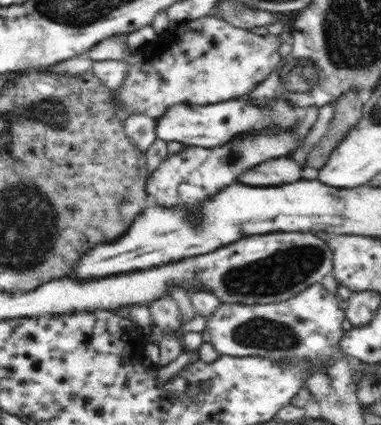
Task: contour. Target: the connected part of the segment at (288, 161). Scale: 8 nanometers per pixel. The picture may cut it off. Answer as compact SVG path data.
M291 156L280 157L245 170L238 183L248 186L280 186L302 180L301 173L300 165Z

